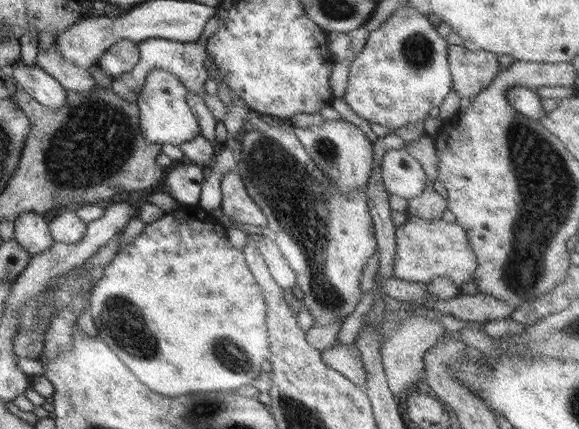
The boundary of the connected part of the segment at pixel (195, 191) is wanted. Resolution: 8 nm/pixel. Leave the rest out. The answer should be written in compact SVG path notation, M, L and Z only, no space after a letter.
M183 164L168 173L165 185L170 191L170 196L179 205L192 207L200 203L204 179L202 169L198 169L194 164Z

